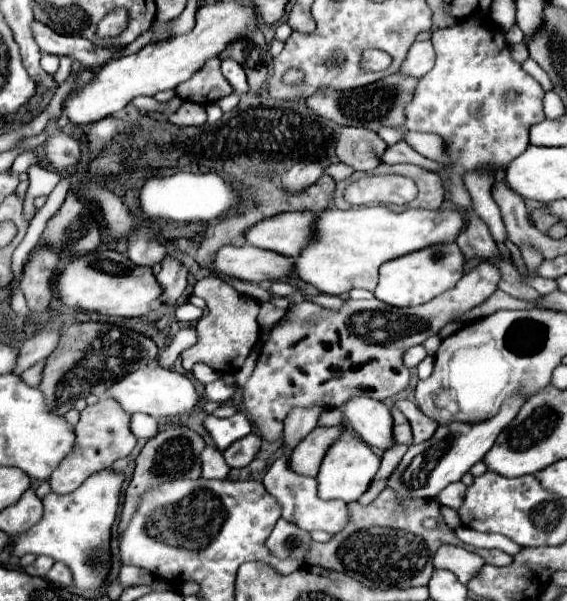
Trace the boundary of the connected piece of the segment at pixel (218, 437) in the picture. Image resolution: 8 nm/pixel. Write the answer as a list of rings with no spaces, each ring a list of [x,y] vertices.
[[[236,412],[230,418],[216,418],[216,416],[206,416],[204,418],[204,428],[208,430],[208,434],[212,436],[214,444],[218,450],[226,450],[232,442],[252,434],[254,426],[252,420],[248,418],[248,414],[244,412]]]

